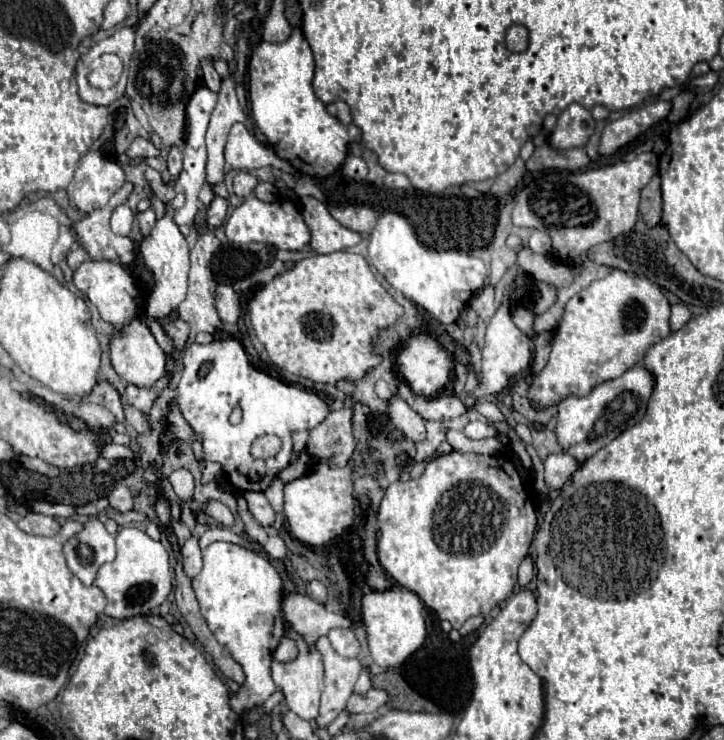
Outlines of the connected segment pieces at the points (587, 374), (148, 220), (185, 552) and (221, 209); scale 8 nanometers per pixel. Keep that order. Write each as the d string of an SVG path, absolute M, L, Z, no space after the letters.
M611 270L605 278L593 280L565 304L565 312L553 330L549 360L541 372L531 374L527 390L531 406L545 410L565 396L587 396L597 384L637 366L649 346L671 332L669 308L659 286L643 276Z
M149 208L149 210L141 212L141 214L137 216L137 222L139 222L139 228L141 228L141 236L143 236L143 238L149 236L149 232L153 230L153 224L155 224L155 210Z
M189 538L183 546L181 546L181 556L183 556L183 568L185 568L185 574L189 578L197 576L201 572L201 548L199 548L199 542L197 538Z
M213 198L213 202L207 208L207 224L211 228L219 228L227 218L227 210L229 210L229 202L225 198Z

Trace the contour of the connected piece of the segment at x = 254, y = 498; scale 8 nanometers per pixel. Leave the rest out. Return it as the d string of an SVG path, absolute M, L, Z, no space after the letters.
M245 492L243 494L247 498L247 504L249 504L249 510L251 514L255 516L255 520L263 526L273 526L275 522L275 512L271 508L271 504L267 502L265 494L263 492Z

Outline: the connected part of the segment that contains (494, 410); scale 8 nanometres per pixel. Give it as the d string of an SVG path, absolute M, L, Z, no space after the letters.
M481 402L474 406L474 409L480 412L491 422L504 421L505 418L496 404L492 402Z

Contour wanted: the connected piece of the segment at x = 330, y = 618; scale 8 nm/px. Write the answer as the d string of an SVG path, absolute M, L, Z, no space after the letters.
M291 592L283 598L281 612L295 628L295 632L299 632L309 644L313 644L319 636L327 636L331 628L351 626L351 620L347 616L329 612L325 610L325 606L299 592Z

